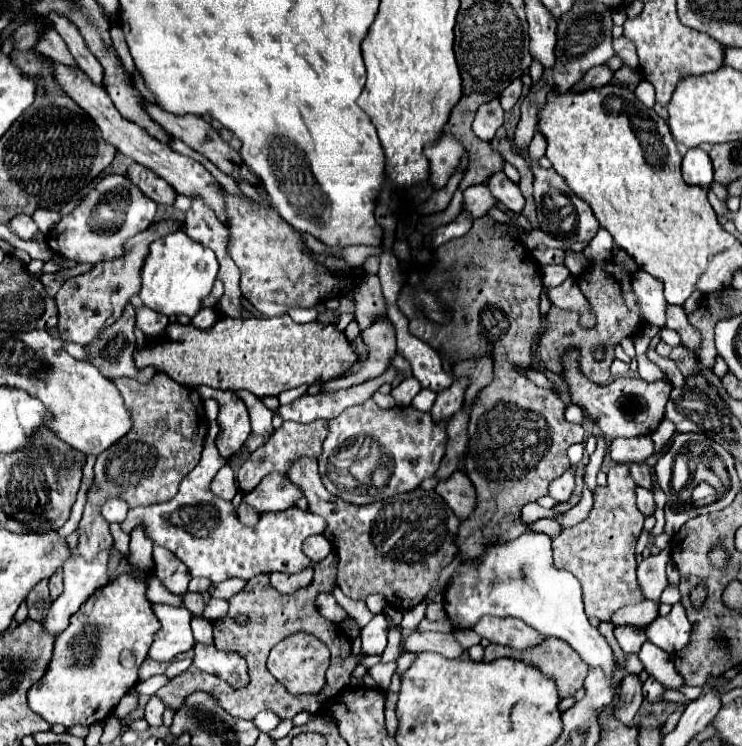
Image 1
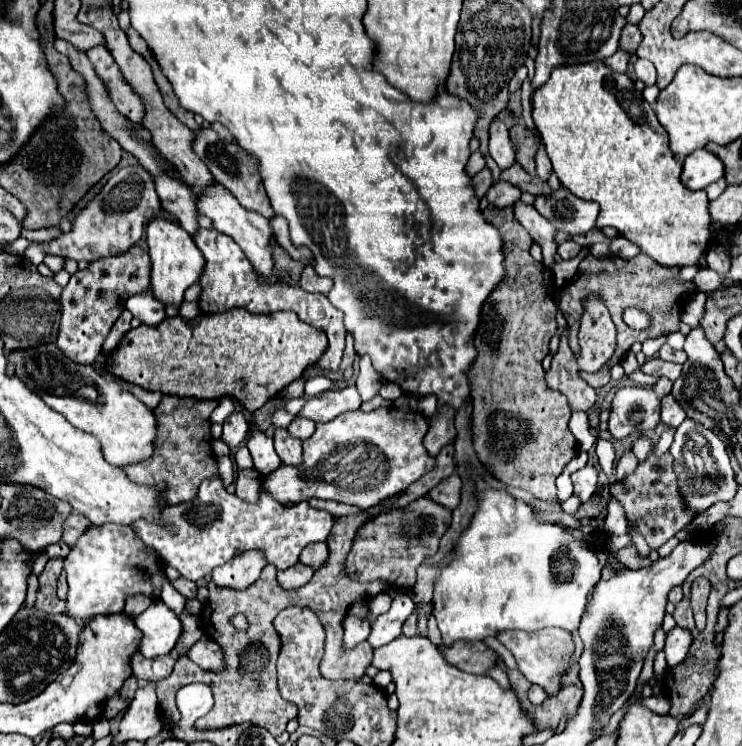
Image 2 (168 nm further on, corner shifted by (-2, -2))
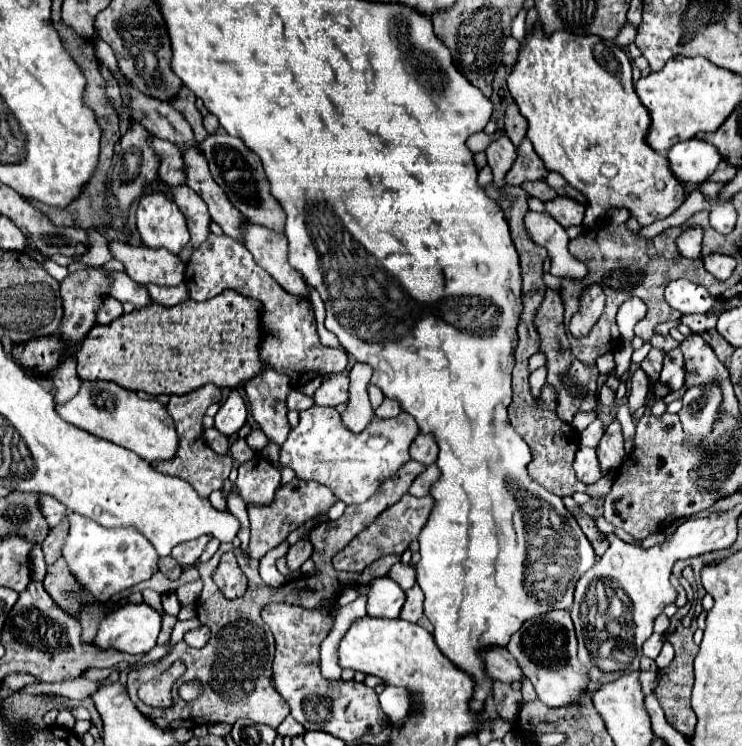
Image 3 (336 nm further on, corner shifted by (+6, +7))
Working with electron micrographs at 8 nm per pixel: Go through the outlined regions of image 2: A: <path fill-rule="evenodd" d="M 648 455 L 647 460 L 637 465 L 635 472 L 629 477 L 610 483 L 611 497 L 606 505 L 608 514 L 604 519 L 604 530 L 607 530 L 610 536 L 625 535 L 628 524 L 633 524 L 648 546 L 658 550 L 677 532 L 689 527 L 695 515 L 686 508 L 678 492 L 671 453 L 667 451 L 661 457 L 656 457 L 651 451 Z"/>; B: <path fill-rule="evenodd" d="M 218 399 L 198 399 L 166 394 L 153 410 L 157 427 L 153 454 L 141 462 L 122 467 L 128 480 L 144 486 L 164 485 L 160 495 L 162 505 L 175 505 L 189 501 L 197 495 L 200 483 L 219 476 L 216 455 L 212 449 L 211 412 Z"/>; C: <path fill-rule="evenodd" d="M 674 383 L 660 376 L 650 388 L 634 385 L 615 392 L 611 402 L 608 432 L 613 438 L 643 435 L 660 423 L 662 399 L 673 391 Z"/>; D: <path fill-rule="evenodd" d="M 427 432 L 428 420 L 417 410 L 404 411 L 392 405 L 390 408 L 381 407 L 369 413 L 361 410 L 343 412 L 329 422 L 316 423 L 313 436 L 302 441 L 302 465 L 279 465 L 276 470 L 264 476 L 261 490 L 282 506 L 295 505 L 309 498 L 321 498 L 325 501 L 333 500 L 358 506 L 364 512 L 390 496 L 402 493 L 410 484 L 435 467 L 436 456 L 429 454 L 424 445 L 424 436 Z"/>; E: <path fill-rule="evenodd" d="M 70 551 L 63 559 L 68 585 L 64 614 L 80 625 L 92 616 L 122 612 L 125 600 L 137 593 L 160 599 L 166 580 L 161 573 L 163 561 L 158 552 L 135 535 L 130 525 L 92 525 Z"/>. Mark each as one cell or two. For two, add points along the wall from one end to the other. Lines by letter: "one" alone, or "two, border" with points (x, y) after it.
A: two, border (611, 496), (623, 506), (625, 518), (629, 523)
B: one
C: one
D: one
E: one

